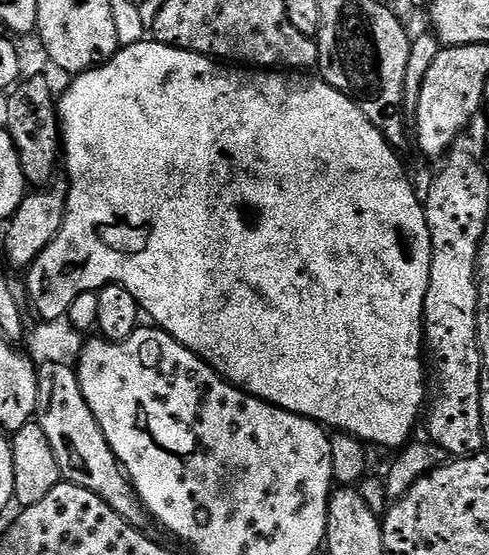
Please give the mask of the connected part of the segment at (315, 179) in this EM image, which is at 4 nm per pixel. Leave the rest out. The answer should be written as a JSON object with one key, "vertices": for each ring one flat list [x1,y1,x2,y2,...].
{"vertices":[[147,38,141,44,125,43,115,56,111,56,105,64,99,64,97,68,89,72,81,72,75,77,76,80,61,95,58,100,58,115,60,117,60,130,62,133,62,160,68,163,68,205,62,222,62,230,38,254,38,258,32,267,27,269,28,276,28,300,36,307,41,321,60,319,67,316,74,298,87,292,99,292,108,284,120,284,140,303,141,313,148,316,155,327,171,334,182,346,186,346,193,354,206,361,214,371,219,372,229,384,244,389,252,396,272,404,275,408,281,408,287,412,293,412,299,416,305,416,307,420,314,420,317,424,328,430,336,432,348,432,351,436,357,436,364,441,365,445,377,444,380,448,392,448,399,450,413,439,412,431,416,428,416,419,421,419,426,408,426,397,430,392,430,384,424,381,424,368,426,372,426,349,424,346,424,303,426,302,426,290,430,286,430,258,432,257,432,243,430,242,430,226,426,226,426,214,421,197,416,197,404,168,400,165,397,149,393,148,385,136,378,131,362,114,362,110,349,98,343,96,336,88,330,87,322,78,312,74,301,74,296,70,240,70,235,72,235,67,225,66,217,62,213,57,202,53,190,52,186,49,175,48,173,45,157,44,152,38]]}

